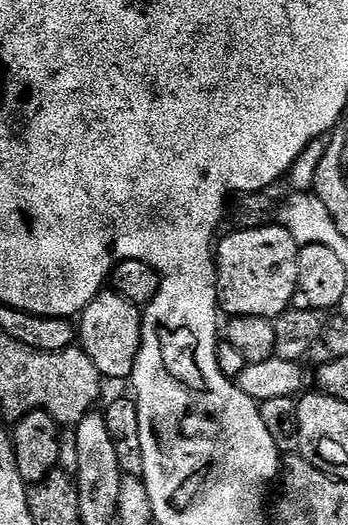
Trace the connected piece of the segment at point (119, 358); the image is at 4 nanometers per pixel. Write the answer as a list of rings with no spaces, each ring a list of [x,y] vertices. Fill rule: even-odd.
[[[112,289],[102,290],[101,294],[94,297],[91,302],[85,304],[85,310],[79,316],[79,346],[81,350],[87,353],[87,357],[91,357],[91,361],[95,361],[95,369],[99,369],[99,373],[106,380],[128,380],[132,376],[137,364],[137,354],[141,348],[142,318],[143,311],[138,304],[132,303],[130,299],[124,299],[123,296],[118,295]]]

